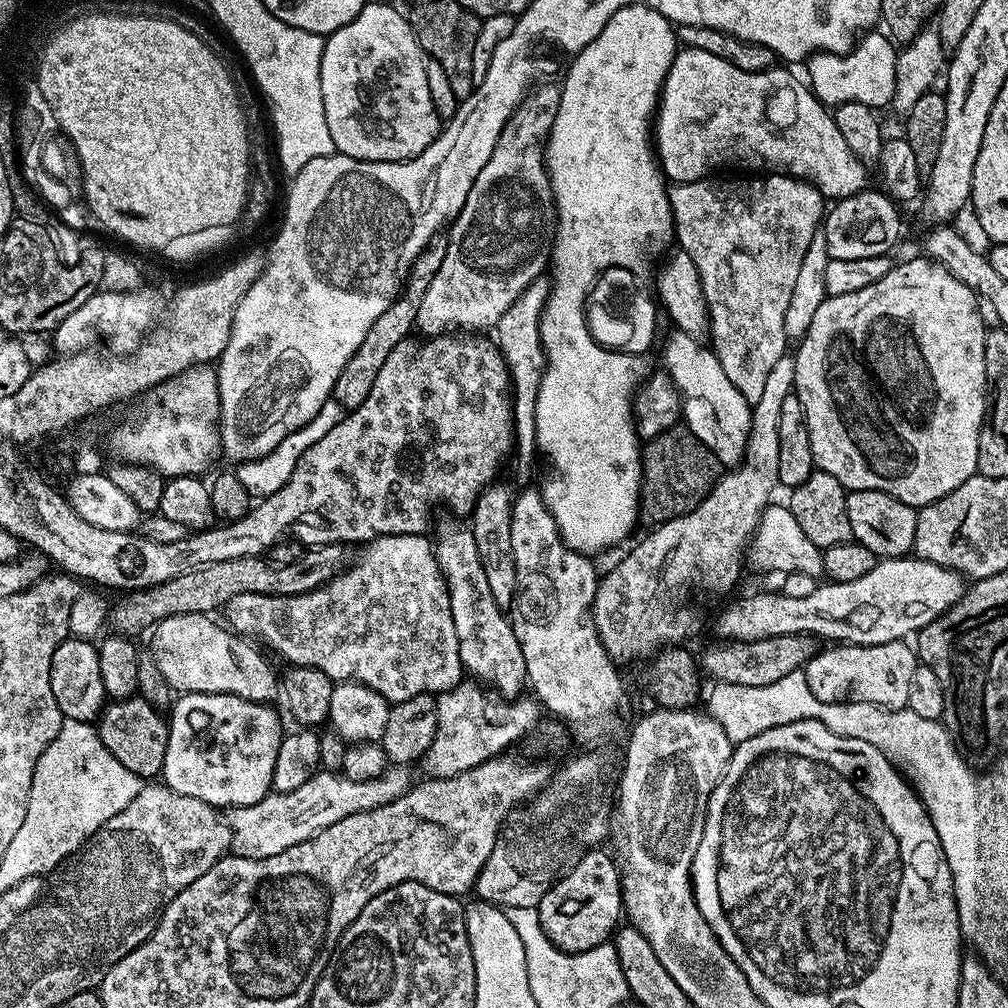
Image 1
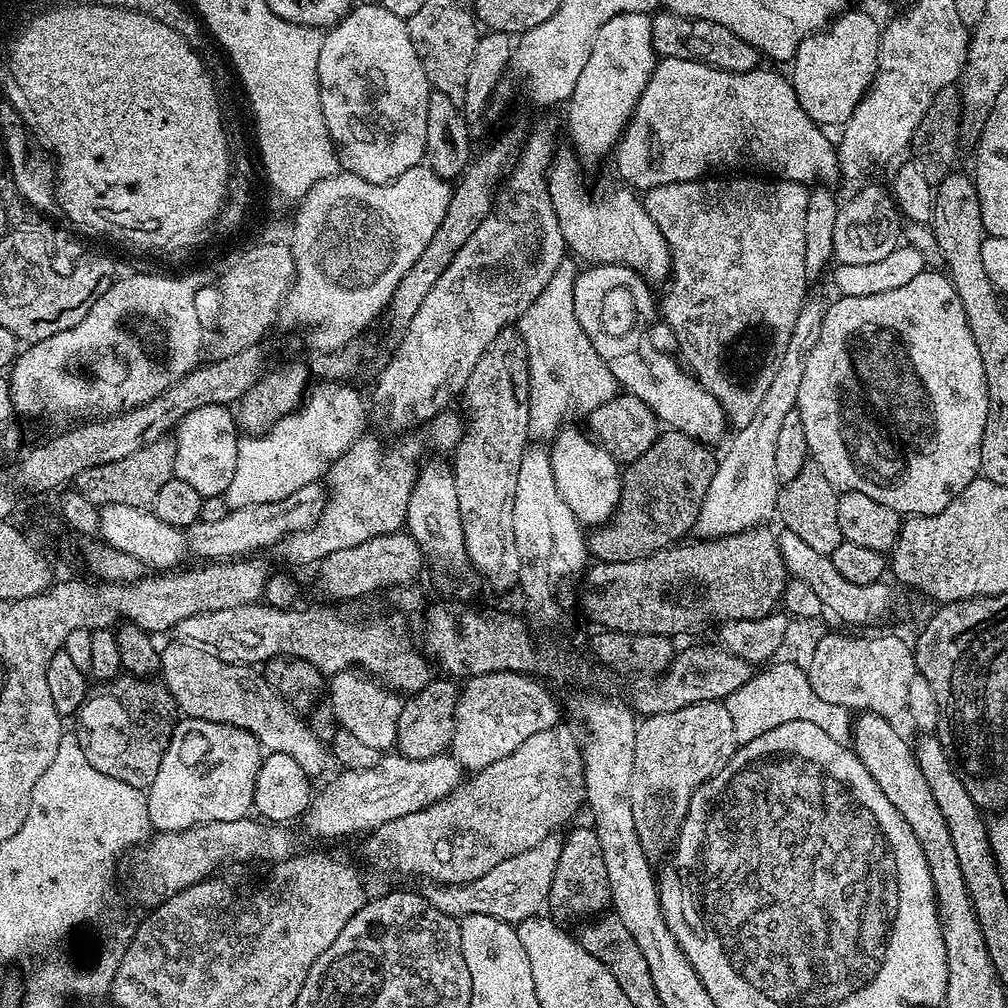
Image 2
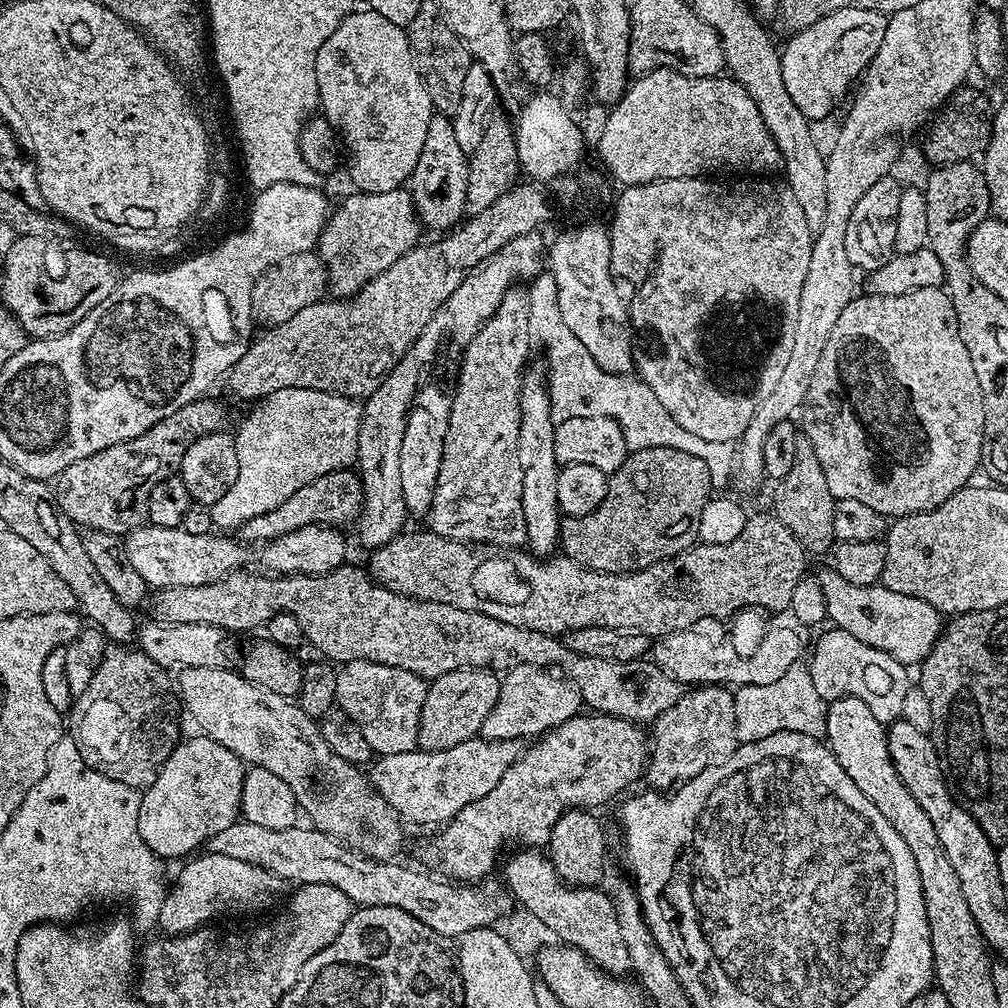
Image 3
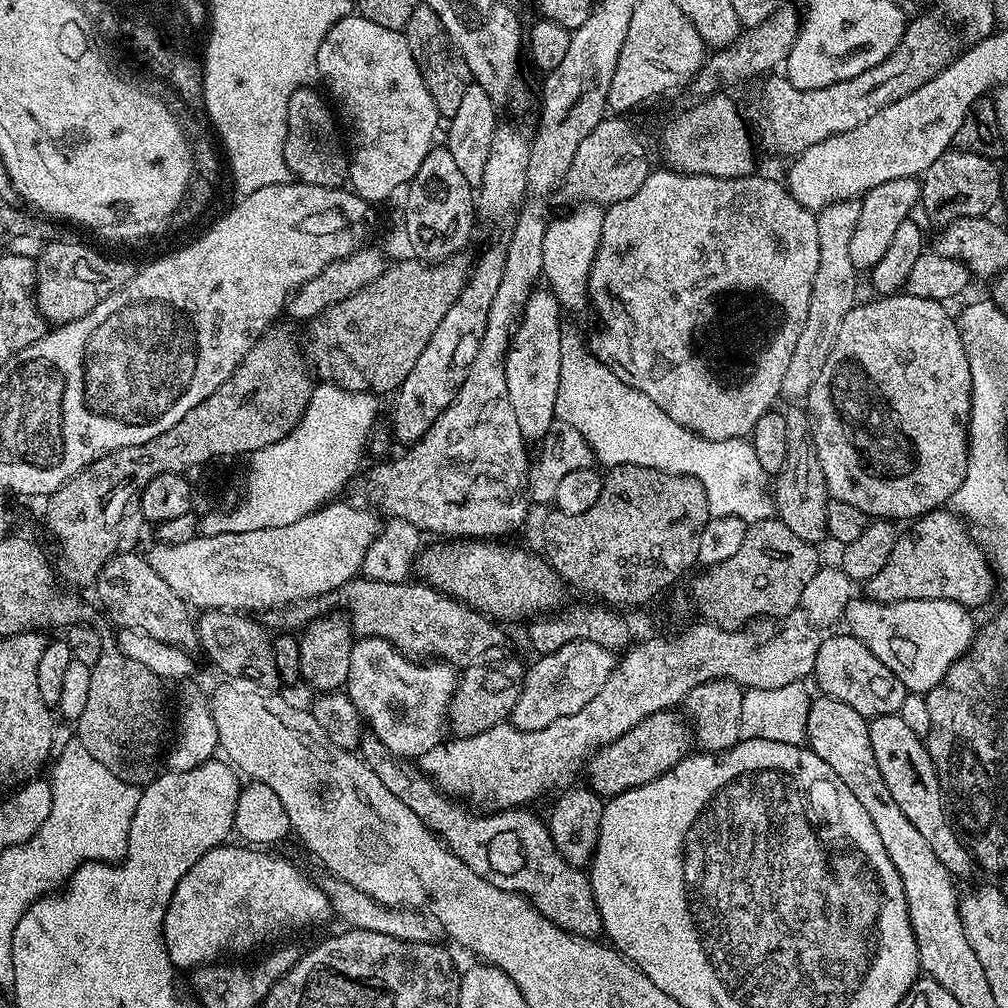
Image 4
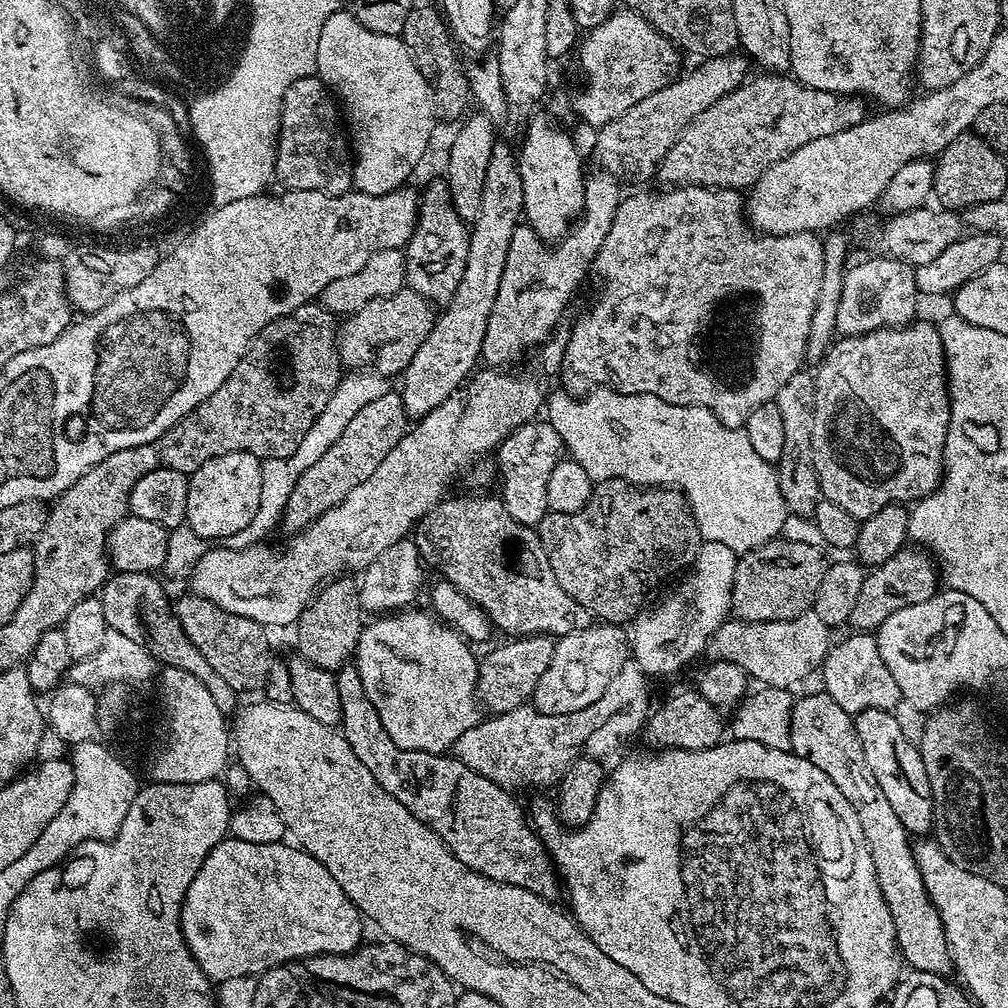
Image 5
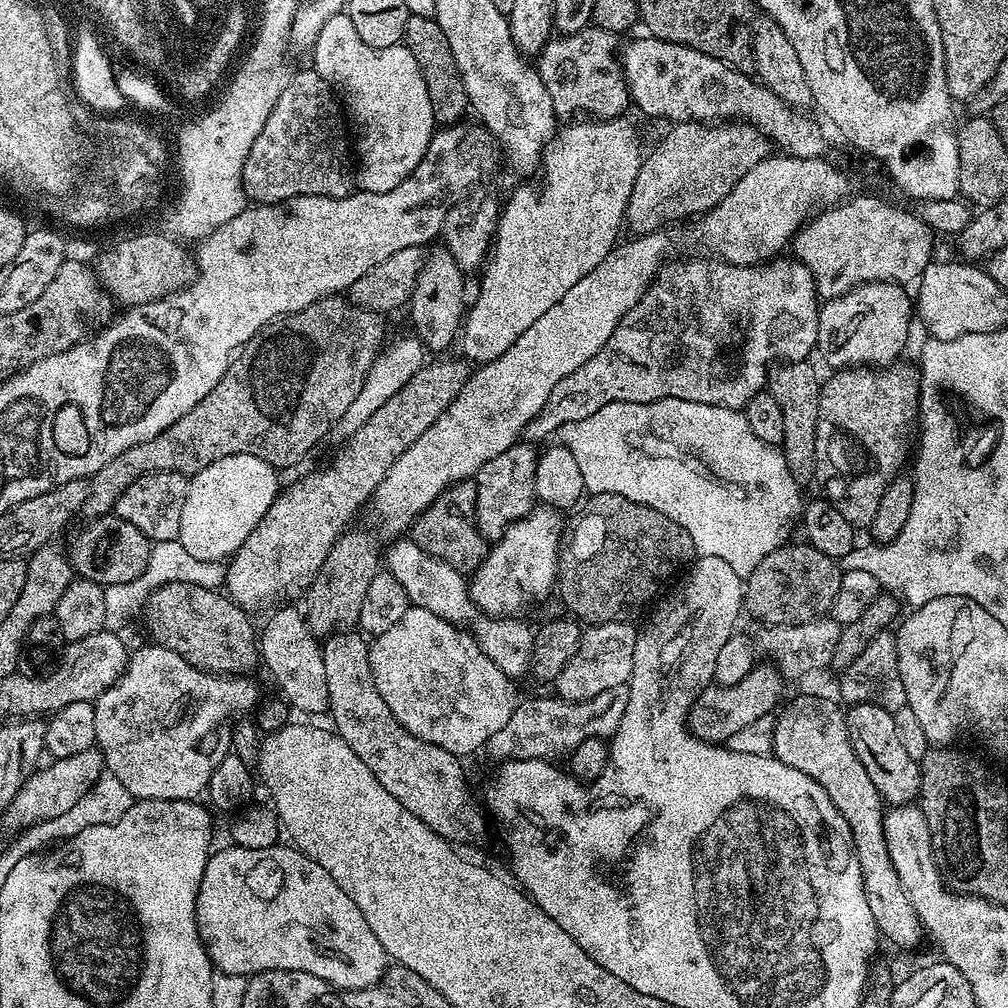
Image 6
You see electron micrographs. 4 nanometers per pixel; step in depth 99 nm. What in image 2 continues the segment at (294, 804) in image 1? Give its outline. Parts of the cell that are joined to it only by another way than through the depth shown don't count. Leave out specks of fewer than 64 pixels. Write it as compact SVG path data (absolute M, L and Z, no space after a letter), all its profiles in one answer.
M399 754L381 755L378 766L370 766L370 770L340 770L337 776L313 795L312 803L308 805L308 811L302 817L304 828L312 836L322 836L326 840L332 840L335 836L352 836L355 832L371 833L373 828L382 826L394 818L400 818L402 814L414 814L442 797L449 796L462 779L460 764L450 754L435 756L434 758L406 758Z

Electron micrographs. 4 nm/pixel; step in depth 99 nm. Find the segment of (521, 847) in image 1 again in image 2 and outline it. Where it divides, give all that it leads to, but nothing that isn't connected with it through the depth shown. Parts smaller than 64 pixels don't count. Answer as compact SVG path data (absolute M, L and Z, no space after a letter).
M550 835L536 846L522 850L517 856L507 856L471 884L433 883L428 889L423 889L422 894L448 916L459 918L472 913L490 914L492 918L515 926L520 921L537 915L545 907L548 891L554 882L554 870L558 870L558 858L562 854L563 845L564 841L559 835Z

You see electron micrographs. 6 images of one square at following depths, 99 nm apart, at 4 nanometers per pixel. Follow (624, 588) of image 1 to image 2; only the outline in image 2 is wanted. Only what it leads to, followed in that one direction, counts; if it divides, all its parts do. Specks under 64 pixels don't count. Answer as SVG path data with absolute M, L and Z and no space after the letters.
M805 302L802 306L794 321L794 334L790 334L790 342L786 346L784 357L780 359L778 374L774 374L774 382L770 382L770 390L766 390L766 398L762 398L758 414L754 414L754 418L750 418L746 426L739 428L732 445L716 461L710 490L706 490L706 498L696 519L694 532L697 537L732 536L736 532L745 532L747 528L755 528L768 522L768 519L773 519L781 486L774 470L776 439L786 414L796 408L798 389L802 387L804 359L810 354L810 350L814 350L814 342L818 342L818 330L822 330L824 309L823 303Z

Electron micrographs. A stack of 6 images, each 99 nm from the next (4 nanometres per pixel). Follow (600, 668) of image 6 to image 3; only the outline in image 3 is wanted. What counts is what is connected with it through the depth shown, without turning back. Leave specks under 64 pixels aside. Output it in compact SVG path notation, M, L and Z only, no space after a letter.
M523 664L503 673L500 681L500 697L484 722L482 736L485 740L514 740L517 742L523 741L523 736L540 738L543 737L545 732L550 732L562 722L577 716L581 708L580 693L576 691L574 685L565 679L563 675L546 668Z

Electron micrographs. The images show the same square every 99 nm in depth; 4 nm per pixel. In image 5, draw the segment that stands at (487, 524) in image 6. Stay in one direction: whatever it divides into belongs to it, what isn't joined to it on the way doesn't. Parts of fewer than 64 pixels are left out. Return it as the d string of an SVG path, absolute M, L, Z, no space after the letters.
M537 418L516 428L501 442L498 455L500 455L500 476L498 472L498 484L500 480L499 495L502 503L509 511L510 517L522 524L531 526L539 525L540 520L548 511L547 487L550 486L550 474L554 474L554 466L558 466L560 460L565 459L566 447L558 430L548 423L547 419Z

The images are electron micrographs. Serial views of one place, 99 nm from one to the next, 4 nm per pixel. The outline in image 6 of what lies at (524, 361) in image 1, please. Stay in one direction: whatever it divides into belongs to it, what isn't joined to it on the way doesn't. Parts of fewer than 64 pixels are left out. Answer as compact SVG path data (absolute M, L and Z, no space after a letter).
M666 398L645 404L642 402L610 402L606 406L594 410L594 414L590 414L590 418L582 418L582 422L570 422L560 429L558 436L564 448L570 450L570 454L574 454L574 459L578 461L585 493L594 496L618 494L622 498L630 498L630 502L638 502L642 506L650 506L654 510L666 514L666 518L678 522L678 526L682 526L682 530L686 530L686 534L690 534L700 556L717 556L722 558L722 562L730 562L734 572L742 578L749 576L754 567L758 566L758 563L762 562L767 554L787 543L791 537L789 536L791 522L795 516L797 519L802 510L802 499L800 500L798 490L800 484L790 474L789 467L784 461L783 451L779 447L762 442L762 438L756 437L754 430L750 430L750 422L746 422L743 411L734 408L690 402L682 398Z

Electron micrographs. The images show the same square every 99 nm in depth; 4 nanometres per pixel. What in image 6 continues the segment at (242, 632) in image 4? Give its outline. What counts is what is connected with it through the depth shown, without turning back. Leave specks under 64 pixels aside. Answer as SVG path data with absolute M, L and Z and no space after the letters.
M170 582L153 590L144 603L143 616L155 643L166 650L174 650L174 654L182 654L186 662L204 672L242 676L252 674L256 664L258 668L261 663L258 628L252 625L253 617L223 591L190 582Z

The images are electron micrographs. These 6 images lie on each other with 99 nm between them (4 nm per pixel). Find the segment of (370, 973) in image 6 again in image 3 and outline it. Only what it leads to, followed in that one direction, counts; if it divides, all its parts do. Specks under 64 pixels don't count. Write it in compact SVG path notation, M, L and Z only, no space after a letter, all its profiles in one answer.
M204 852L191 857L171 885L159 916L159 929L167 935L183 935L211 923L212 919L238 910L256 910L275 894L279 879L265 868L224 854Z

